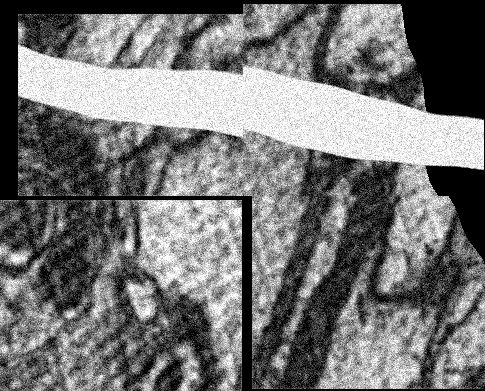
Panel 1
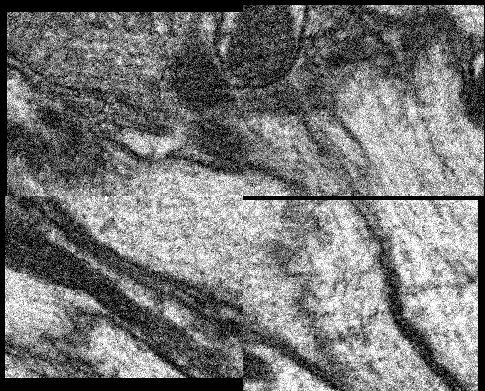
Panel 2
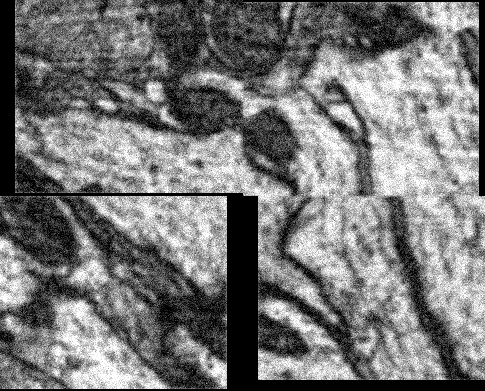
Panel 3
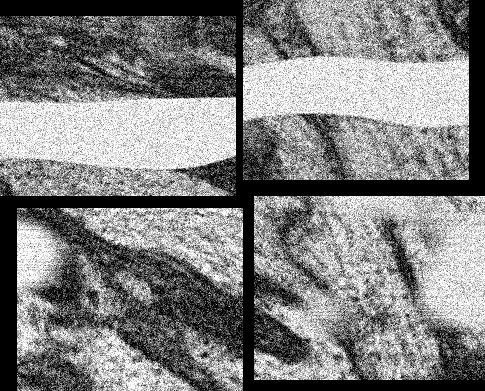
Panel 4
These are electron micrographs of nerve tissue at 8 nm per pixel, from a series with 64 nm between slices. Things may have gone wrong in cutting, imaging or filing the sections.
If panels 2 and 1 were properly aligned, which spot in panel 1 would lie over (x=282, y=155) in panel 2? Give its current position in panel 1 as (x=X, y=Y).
(x=139, y=181)

